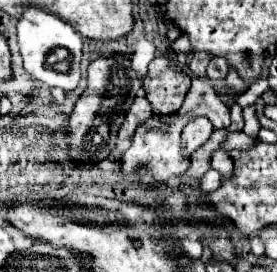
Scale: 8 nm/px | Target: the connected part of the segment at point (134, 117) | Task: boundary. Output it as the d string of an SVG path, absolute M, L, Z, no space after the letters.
M134 98L134 104L130 106L126 118L124 118L124 124L118 132L120 138L132 138L134 136L134 130L138 128L138 124L144 124L150 116L152 116L152 108L148 104L146 98Z

